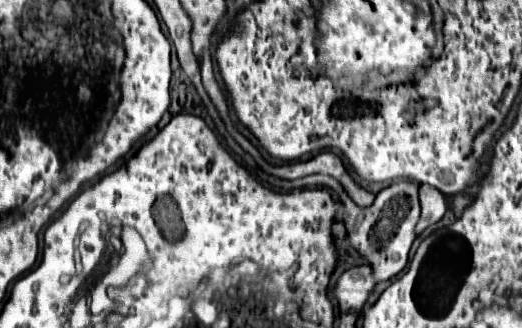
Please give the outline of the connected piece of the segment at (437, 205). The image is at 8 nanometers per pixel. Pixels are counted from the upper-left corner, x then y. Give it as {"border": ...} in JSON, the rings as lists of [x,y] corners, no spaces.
{"border":[[[421,184],[419,200],[421,200],[421,218],[417,224],[417,234],[421,234],[431,224],[439,222],[447,212],[447,198],[443,192],[437,192],[437,188],[429,188],[427,184]]]}

